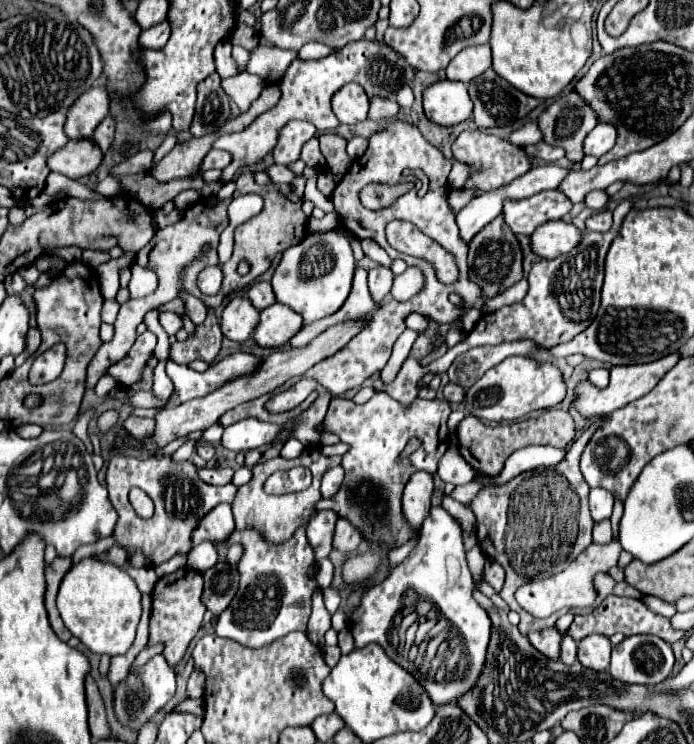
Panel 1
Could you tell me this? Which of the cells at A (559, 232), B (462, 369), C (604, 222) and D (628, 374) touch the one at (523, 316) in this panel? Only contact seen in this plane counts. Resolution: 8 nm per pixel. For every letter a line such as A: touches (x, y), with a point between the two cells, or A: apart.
A: touches (564, 253)
B: touches (492, 344)
C: touches (608, 229)
D: apart

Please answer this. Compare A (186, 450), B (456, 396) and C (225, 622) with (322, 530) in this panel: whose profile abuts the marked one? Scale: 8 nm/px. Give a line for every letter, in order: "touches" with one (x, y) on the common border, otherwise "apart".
A: apart
B: apart
C: touches (309, 543)

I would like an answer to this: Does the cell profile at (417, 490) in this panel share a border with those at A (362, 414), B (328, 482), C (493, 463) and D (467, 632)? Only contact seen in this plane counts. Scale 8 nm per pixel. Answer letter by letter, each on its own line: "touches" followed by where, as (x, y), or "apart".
A: touches (402, 496)
B: apart
C: apart
D: touches (426, 517)

